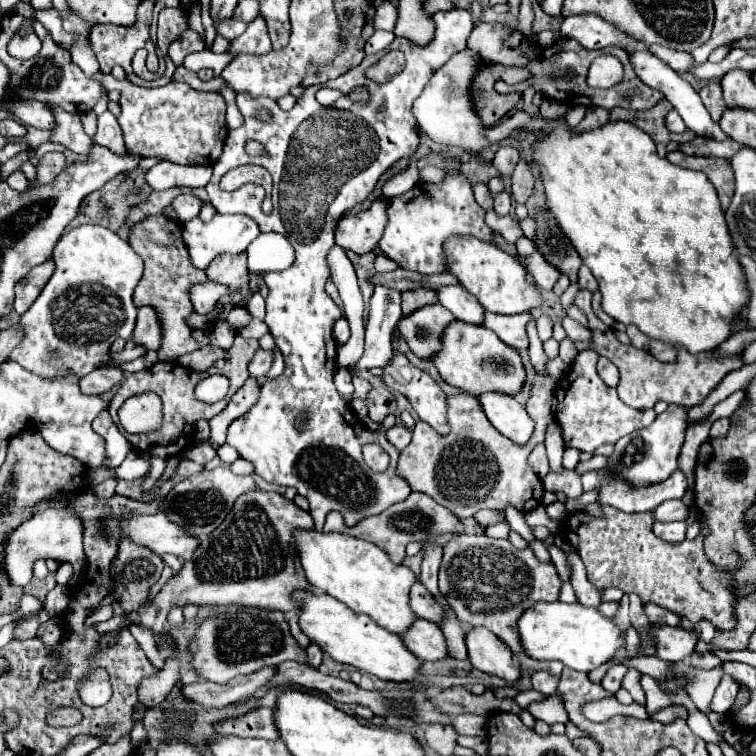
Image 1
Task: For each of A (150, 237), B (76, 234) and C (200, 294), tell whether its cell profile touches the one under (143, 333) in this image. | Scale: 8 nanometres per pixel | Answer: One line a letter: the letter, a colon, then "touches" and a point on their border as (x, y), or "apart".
A: touches (159, 321)
B: touches (135, 322)
C: apart

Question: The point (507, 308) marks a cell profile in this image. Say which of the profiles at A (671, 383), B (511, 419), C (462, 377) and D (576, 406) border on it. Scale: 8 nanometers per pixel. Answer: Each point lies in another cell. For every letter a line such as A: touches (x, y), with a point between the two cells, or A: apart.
A: apart
B: apart
C: apart
D: apart

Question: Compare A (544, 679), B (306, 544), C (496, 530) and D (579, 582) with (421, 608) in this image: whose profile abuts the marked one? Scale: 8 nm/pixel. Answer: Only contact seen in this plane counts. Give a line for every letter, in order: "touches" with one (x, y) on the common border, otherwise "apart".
A: apart
B: touches (409, 599)
C: apart
D: apart

